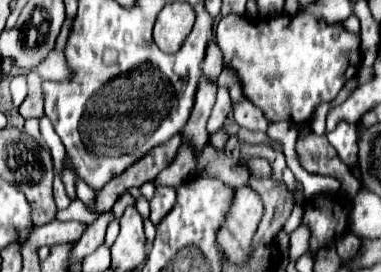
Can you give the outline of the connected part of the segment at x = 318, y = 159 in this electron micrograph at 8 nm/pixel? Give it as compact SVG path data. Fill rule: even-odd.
M311 131L307 137L297 139L295 151L301 167L307 173L337 177L341 181L341 193L345 193L345 197L353 199L361 189L361 183L353 177L351 169L337 157L337 151L329 145L327 137L319 137Z

